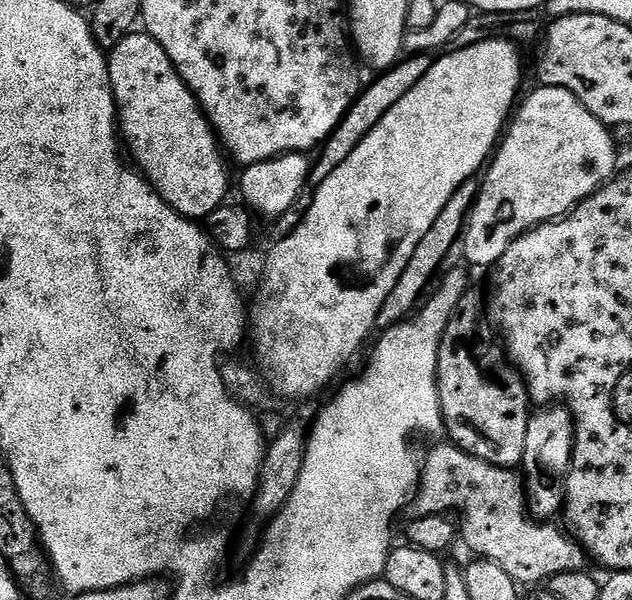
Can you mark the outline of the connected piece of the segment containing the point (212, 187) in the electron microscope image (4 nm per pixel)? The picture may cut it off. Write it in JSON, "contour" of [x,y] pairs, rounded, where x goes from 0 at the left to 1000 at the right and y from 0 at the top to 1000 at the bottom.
{"contour":[[[212,53],[188,67],[185,78],[171,85],[169,102],[172,143],[185,170],[188,217],[203,255],[204,250],[210,255],[209,268],[215,282],[229,292],[252,328],[266,343],[277,347],[277,353],[307,367],[329,365],[361,332],[356,328],[362,323],[364,272],[331,197],[318,185],[305,150],[296,147],[296,140],[271,107],[264,87],[258,87],[252,72],[228,53]]]}

